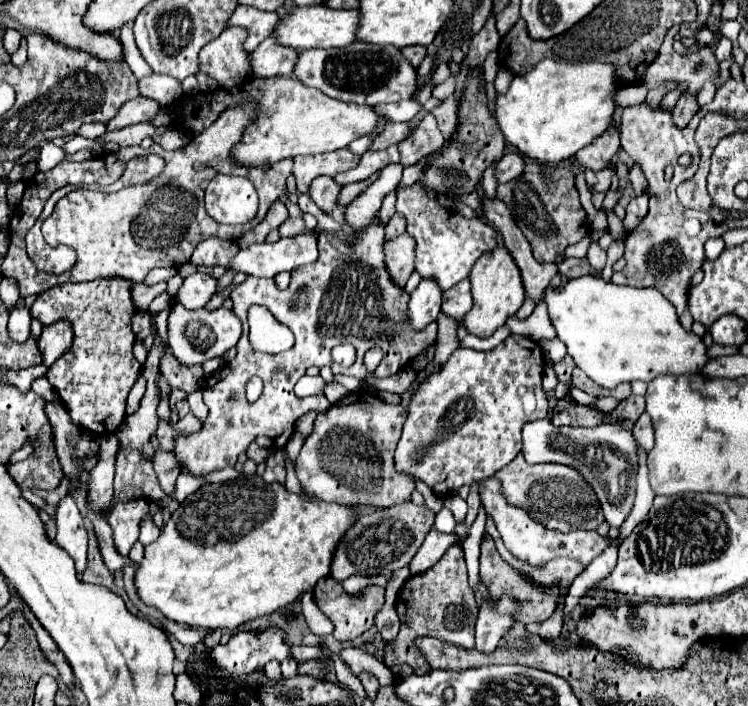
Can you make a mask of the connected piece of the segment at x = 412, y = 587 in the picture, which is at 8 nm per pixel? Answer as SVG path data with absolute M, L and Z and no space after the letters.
M454 542L446 554L424 574L410 576L396 600L396 612L400 618L400 634L392 642L392 646L384 648L384 664L408 664L412 666L414 674L426 674L432 669L426 659L416 651L414 640L420 636L434 634L434 638L460 646L460 648L474 648L474 624L478 618L478 604L468 586L464 552L460 542Z

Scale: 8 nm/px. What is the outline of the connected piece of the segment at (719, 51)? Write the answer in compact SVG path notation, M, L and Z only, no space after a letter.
M722 36L716 46L714 54L719 62L732 57L732 42L725 36Z

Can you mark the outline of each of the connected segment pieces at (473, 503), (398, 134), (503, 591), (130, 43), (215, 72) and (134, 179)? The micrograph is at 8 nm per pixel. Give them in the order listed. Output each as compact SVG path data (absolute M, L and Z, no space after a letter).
M473 482L470 484L470 496L468 496L468 514L466 514L466 520L464 520L464 536L468 534L468 530L470 530L470 526L472 526L472 522L476 520L476 516L478 516L478 510L480 510L480 496L479 496L479 483Z
M400 122L400 124L388 124L386 130L372 142L372 150L380 150L380 148L386 148L390 144L400 144L402 140L406 140L412 132L412 126L406 124L406 122Z
M486 532L484 534L484 538L482 538L482 554L480 554L480 578L482 578L482 582L486 584L486 588L488 588L488 594L492 596L492 600L500 600L502 596L510 596L512 600L516 600L518 604L520 604L520 608L516 610L516 612L512 612L512 618L516 620L516 622L522 622L522 624L530 624L530 622L544 622L544 620L548 620L550 616L534 616L536 612L538 612L538 604L536 604L536 600L538 600L538 594L542 594L542 592L546 592L546 594L550 594L550 596L558 596L558 584L540 584L540 588L534 588L532 586L532 582L528 582L518 570L514 570L510 564L506 564L502 558L500 558L500 554L498 554L498 550L496 550L496 546L494 546L494 540L492 540L492 536Z
M128 21L121 28L120 41L123 45L125 61L132 70L137 80L140 80L148 74L152 74L152 69L146 64L140 50L134 40L133 34L134 21Z
M226 28L216 40L200 50L200 70L214 78L222 88L232 88L250 80L248 52L242 48L244 30Z
M146 156L146 158L134 158L126 166L122 178L122 186L132 186L132 184L144 184L152 176L156 176L164 168L164 160L160 156Z

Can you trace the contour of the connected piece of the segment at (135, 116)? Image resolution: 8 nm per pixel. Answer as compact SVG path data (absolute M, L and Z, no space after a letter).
M138 96L136 100L124 104L124 108L120 108L120 112L106 126L108 126L108 130L120 130L120 128L126 128L136 122L148 122L158 114L158 110L160 110L158 102Z

